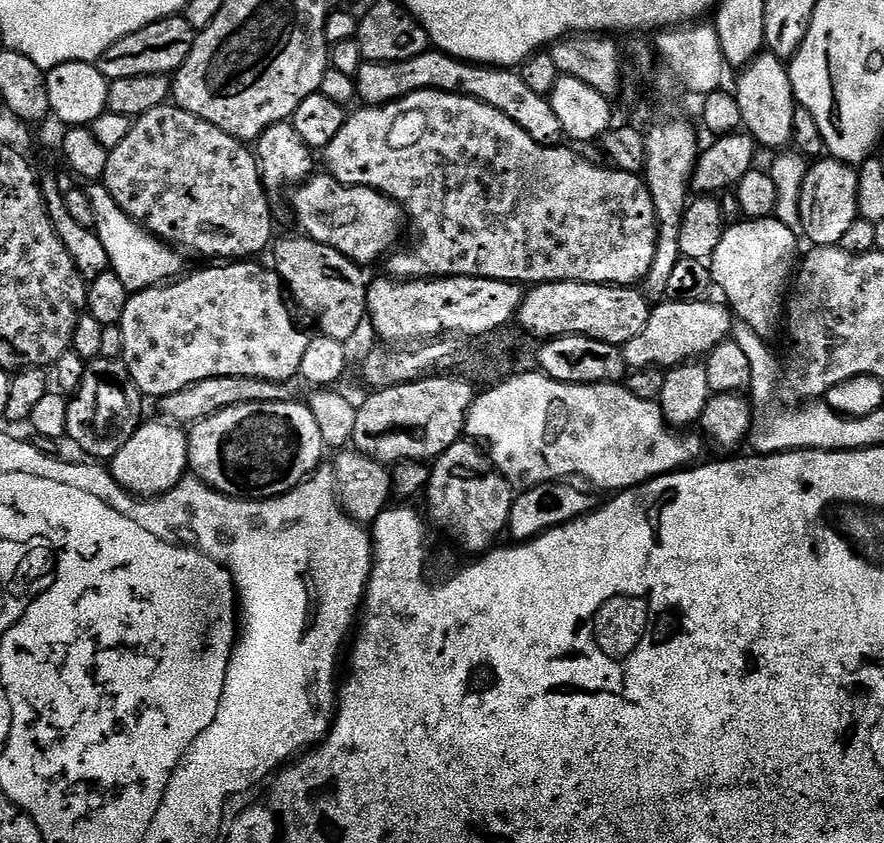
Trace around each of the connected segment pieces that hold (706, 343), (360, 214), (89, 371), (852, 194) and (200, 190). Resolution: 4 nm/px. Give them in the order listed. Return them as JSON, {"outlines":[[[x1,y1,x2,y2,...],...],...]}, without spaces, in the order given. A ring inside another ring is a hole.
{"outlines":[[[711,299,699,300,698,302,661,302,652,309,650,322,646,322,646,327,638,338,630,338,630,342,623,345,624,362,629,369,638,368,676,368,685,362,696,362,707,357,716,346,724,340,729,339,732,334,734,317,723,303,712,304]],[[313,175,291,193,296,220,304,227,301,228,303,235,338,250,361,266,383,261,397,247,395,244,404,232,404,224,406,228,404,209,378,190,339,184,332,175,323,175]],[[97,358,84,369,84,377,76,392,71,393,66,414,67,439,73,440,96,462,110,462,134,438,142,423,145,401,130,378,123,359]],[[820,158,809,167,802,182,802,232,808,235,809,245,831,248,839,245,842,234,858,219,857,169,840,160]],[[165,102,158,105,154,110,146,110,146,114,135,117,132,121,132,129,126,134,122,142,115,146,108,154,108,171,114,174,116,172,116,188,114,195,118,206,127,216,143,224,145,228,154,236,160,237,165,244,171,244,185,253,193,252,196,256,205,256,208,262,240,262,245,258,256,258,264,247,271,245,274,240,272,236,272,208,268,205,270,199,266,191,264,181,260,178,260,167,256,165,256,158,253,149,247,143,235,140,230,134,218,130,218,126,210,126,202,118,190,114,186,110,177,108,175,103]]]}

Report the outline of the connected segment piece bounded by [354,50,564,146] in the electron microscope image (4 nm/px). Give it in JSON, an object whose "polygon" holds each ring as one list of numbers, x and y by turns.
{"polygon":[[429,50,413,60,403,60,397,64,365,63,355,76,356,95,365,105,379,106,393,104,403,96,415,92,452,92,455,96,469,96,481,100,483,104,494,106,506,118,510,118,534,142,556,146,561,143,564,131,562,122,558,122,558,114,554,114,549,97,534,94,526,82,522,82,519,71,507,68,494,68,482,64,469,64,466,60,455,60,445,52]]}

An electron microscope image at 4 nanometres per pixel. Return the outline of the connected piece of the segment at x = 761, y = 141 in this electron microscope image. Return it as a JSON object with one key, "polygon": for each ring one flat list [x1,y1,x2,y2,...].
{"polygon":[[761,54,739,73,740,81,734,87,738,106,742,106,742,125,761,149,784,150,792,144,794,114,798,105,788,70,785,61,771,54]]}

